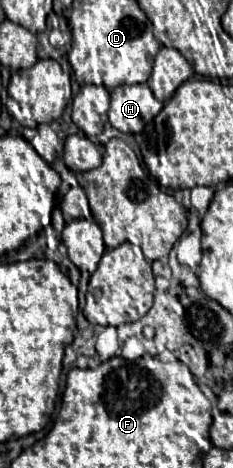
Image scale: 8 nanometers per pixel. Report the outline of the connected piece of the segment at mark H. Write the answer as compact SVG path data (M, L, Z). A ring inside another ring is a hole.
M120 85L110 91L110 125L122 133L140 133L162 109L148 85Z

